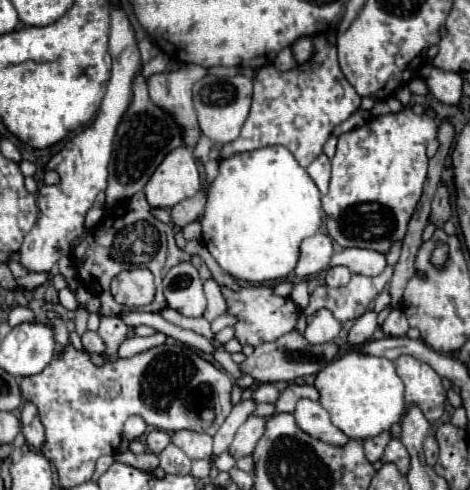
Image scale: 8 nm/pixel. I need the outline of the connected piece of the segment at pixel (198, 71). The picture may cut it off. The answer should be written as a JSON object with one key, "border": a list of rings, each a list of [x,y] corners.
{"border":[[[184,65],[178,71],[164,71],[148,77],[150,99],[170,111],[186,127],[186,145],[194,145],[200,135],[196,111],[192,107],[192,85],[206,75],[200,65]]]}

